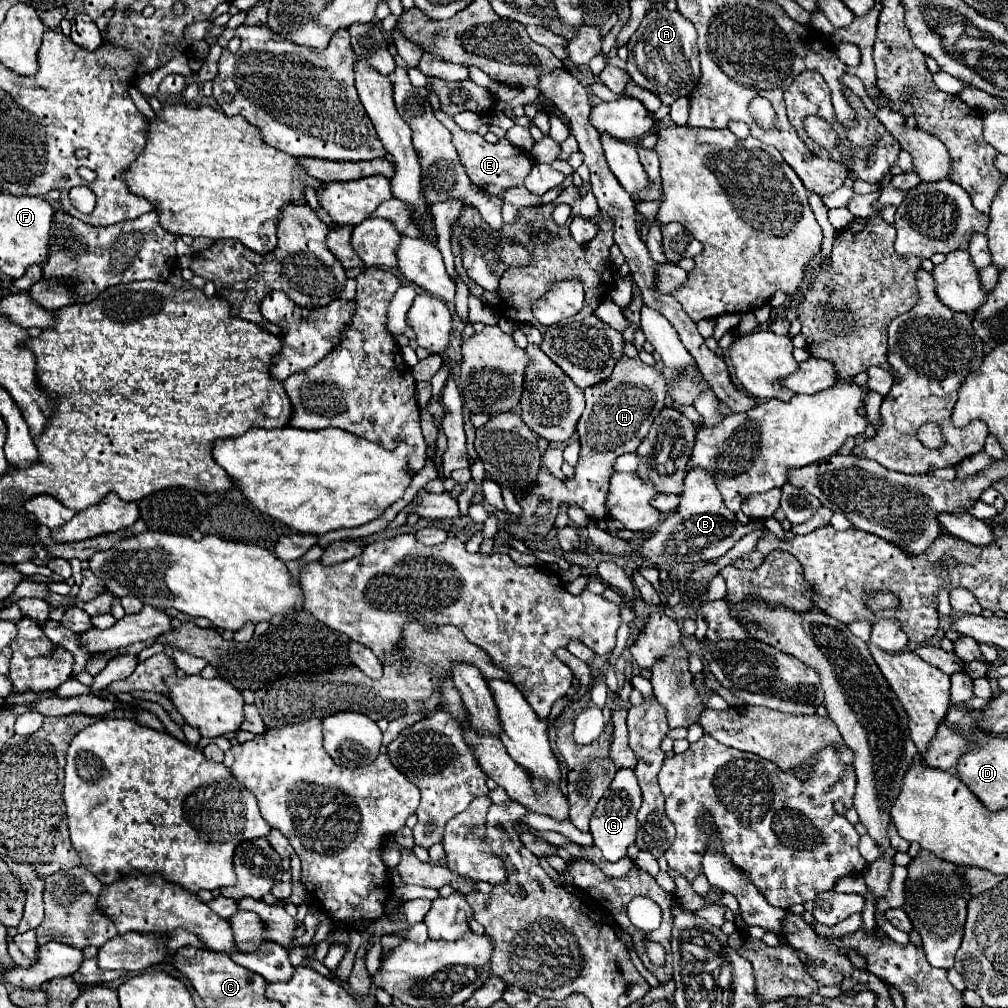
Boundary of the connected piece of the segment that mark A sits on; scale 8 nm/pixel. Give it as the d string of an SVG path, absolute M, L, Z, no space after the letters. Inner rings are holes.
M666 7L660 11L650 9L626 47L628 47L626 71L636 81L636 85L658 95L662 105L670 107L676 99L692 95L702 75L696 45L696 29L678 11L670 13L666 11Z

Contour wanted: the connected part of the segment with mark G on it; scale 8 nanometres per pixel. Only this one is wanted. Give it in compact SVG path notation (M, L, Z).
M620 769L610 783L610 787L604 791L604 797L598 801L598 807L590 821L590 833L594 837L594 845L604 853L608 861L618 861L626 855L628 845L636 839L636 813L642 805L642 791L638 785L638 779L632 769Z

